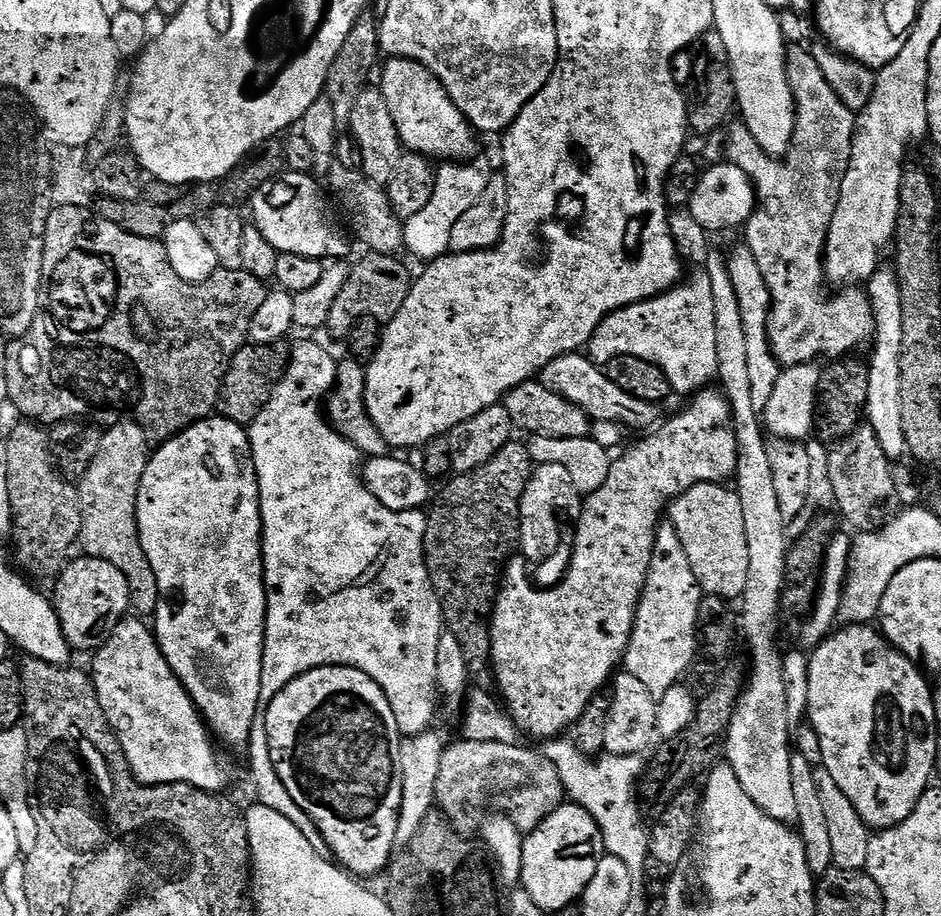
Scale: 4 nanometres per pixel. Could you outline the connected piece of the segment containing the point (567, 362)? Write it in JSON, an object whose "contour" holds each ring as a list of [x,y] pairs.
{"contour":[[[584,354],[560,356],[545,366],[538,380],[556,393],[557,397],[580,407],[586,416],[593,421],[612,420],[614,423],[628,428],[630,426],[651,429],[661,419],[660,410],[662,408],[660,404],[651,404],[626,394],[626,390],[622,390],[618,386],[614,386],[614,382],[610,382],[608,373],[603,367],[593,364],[591,359]]]}

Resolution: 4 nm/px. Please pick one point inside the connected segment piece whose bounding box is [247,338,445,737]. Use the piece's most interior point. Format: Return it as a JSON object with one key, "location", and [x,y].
{"location":[347,587]}

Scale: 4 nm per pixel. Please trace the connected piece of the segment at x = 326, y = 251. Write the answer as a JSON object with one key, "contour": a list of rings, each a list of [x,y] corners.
{"contour":[[[289,170],[263,183],[250,201],[252,222],[279,253],[302,254],[315,260],[347,257],[349,237],[344,237],[339,226],[332,221],[316,183],[317,179],[309,173]]]}

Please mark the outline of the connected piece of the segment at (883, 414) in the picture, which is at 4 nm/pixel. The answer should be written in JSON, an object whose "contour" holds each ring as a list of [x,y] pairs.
{"contour":[[[887,266],[877,268],[866,282],[866,291],[872,303],[876,326],[872,356],[868,358],[866,422],[876,433],[883,453],[889,461],[896,462],[896,459],[907,455],[908,443],[905,440],[905,431],[902,430],[902,296],[895,269]]]}

